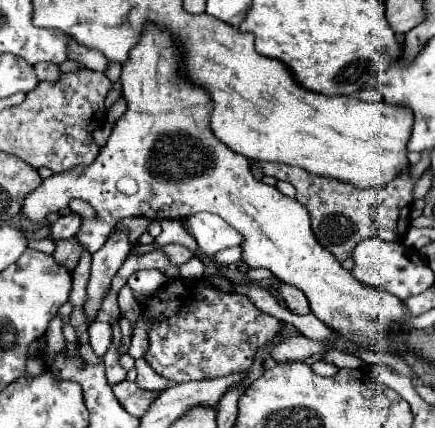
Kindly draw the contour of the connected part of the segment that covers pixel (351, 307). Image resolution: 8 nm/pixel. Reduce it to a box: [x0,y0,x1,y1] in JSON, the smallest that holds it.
[22,27,408,345]

